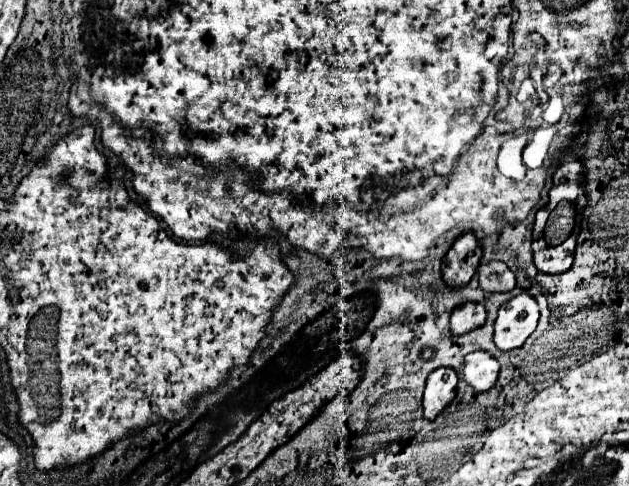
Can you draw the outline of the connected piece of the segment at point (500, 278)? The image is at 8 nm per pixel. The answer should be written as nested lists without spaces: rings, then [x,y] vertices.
[[[491,261],[491,263],[479,265],[477,277],[479,277],[481,289],[485,289],[485,291],[511,291],[515,287],[513,271],[501,261]]]

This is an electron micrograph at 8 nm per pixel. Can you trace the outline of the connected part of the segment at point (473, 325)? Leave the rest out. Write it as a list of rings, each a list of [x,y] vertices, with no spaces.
[[[467,301],[467,303],[453,309],[451,331],[453,331],[453,335],[463,335],[463,333],[469,333],[469,331],[481,327],[485,321],[487,321],[485,307],[481,303]]]

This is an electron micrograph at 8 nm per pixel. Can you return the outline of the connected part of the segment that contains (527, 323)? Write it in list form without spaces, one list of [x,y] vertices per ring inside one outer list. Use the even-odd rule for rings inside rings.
[[[529,293],[515,295],[499,309],[493,335],[495,345],[503,351],[521,347],[527,341],[527,337],[537,329],[537,321],[539,321],[537,301]]]

